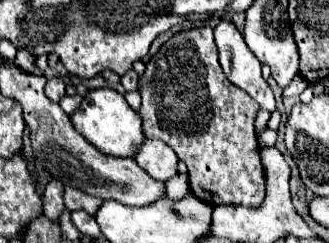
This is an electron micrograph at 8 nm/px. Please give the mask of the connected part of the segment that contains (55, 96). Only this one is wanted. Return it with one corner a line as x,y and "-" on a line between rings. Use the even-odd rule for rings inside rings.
52,78
52,80
48,80
48,88
46,88
46,92
48,92
48,98
50,98
52,102
60,102
60,100
66,96
64,82
62,82
60,78

